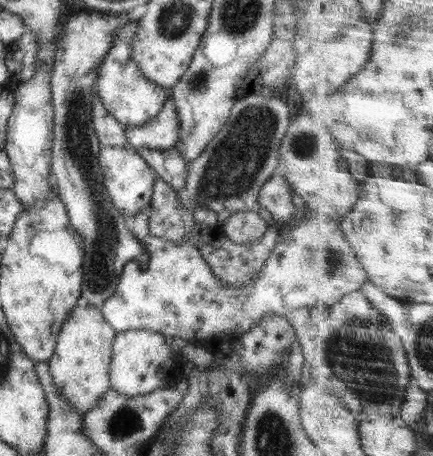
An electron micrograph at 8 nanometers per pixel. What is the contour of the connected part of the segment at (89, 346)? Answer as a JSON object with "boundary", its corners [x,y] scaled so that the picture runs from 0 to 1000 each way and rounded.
{"boundary":[[[178,669],[145,708],[132,752],[111,798],[125,849],[166,897],[201,906],[215,897],[254,851],[259,752],[268,726],[247,708],[231,675]]]}

